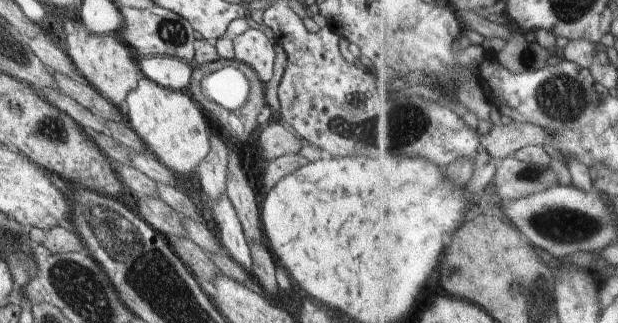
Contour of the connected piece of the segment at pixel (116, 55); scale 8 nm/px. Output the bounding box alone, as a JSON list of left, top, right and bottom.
[66,17,142,108]

